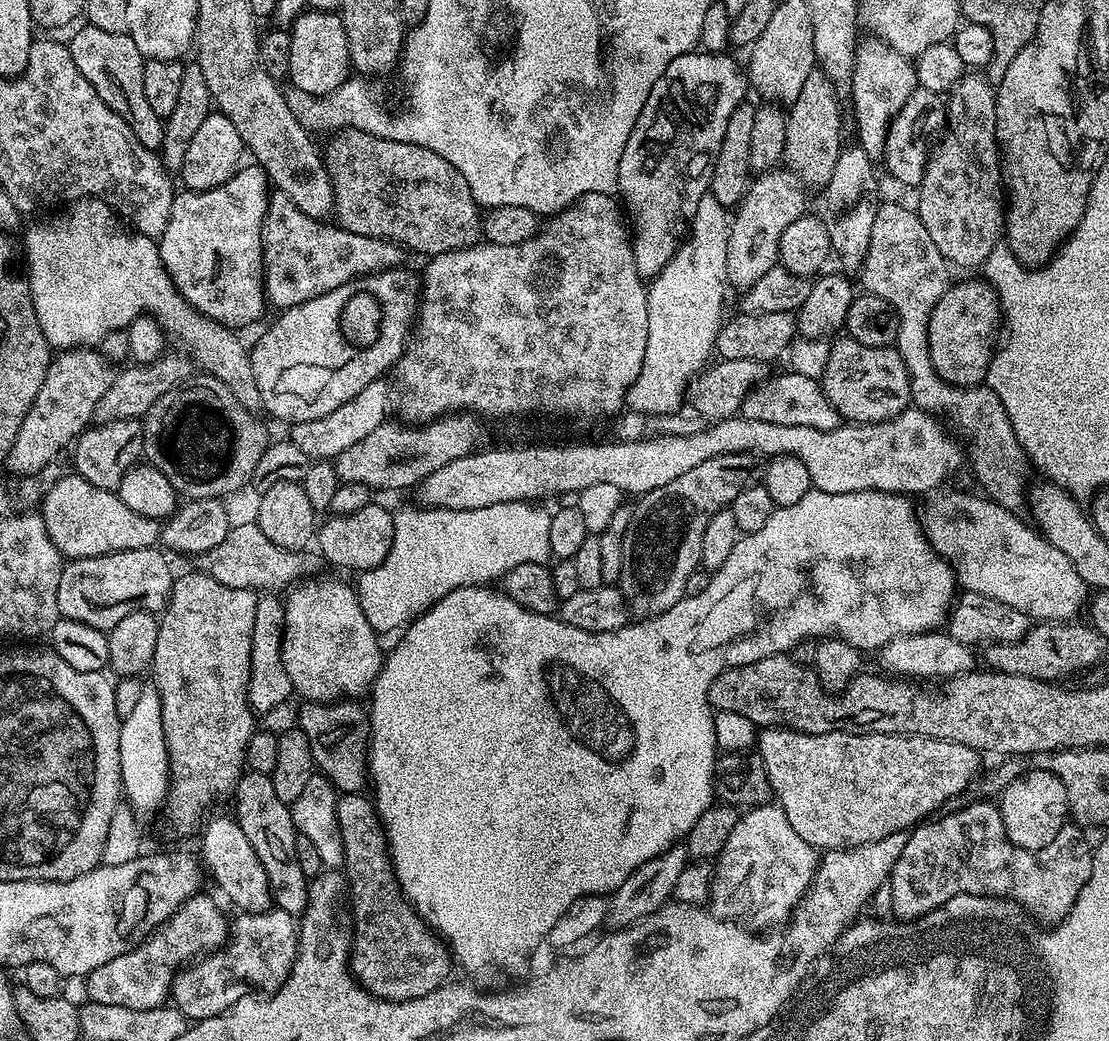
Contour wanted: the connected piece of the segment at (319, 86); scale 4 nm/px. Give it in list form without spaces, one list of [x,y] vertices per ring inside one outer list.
[[[304,11],[290,26],[290,70],[287,79],[291,87],[304,90],[312,95],[328,95],[336,87],[342,87],[350,76],[348,59],[348,39],[342,18],[336,12]]]

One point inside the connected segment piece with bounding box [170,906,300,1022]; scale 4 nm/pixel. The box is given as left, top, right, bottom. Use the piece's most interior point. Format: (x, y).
(261, 950)

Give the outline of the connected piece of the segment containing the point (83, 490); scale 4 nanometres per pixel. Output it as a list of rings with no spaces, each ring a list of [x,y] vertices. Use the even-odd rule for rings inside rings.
[[[75,474],[62,477],[45,491],[42,515],[54,546],[61,556],[72,560],[142,550],[153,547],[160,539],[161,521],[130,510],[113,489],[99,488]]]

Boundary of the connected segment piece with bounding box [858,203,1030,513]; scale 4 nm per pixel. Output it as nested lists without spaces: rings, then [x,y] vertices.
[[[884,203],[877,207],[874,230],[870,230],[870,246],[864,255],[864,263],[858,269],[858,275],[864,283],[865,293],[877,296],[892,308],[897,324],[894,347],[906,364],[912,404],[929,414],[945,412],[949,420],[947,423],[961,437],[969,436],[972,439],[970,464],[972,460],[972,472],[976,475],[977,482],[984,487],[983,495],[995,500],[1003,508],[1019,513],[1020,507],[1023,504],[1025,507],[1026,504],[1030,459],[1025,448],[1020,445],[1020,439],[1014,434],[1012,423],[998,394],[991,392],[987,386],[955,388],[936,373],[930,362],[930,314],[950,286],[948,271],[948,261],[944,259],[938,246],[934,246],[930,234],[926,234],[926,226],[922,226],[920,217],[911,207]]]

